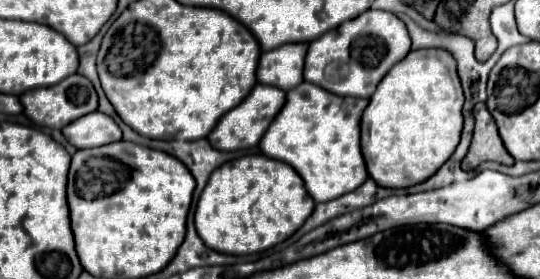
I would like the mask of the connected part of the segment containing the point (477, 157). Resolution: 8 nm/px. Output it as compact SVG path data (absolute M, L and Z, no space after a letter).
M479 102L473 108L473 116L475 116L475 130L473 130L473 140L471 140L469 152L461 162L463 170L467 170L467 172L475 170L485 160L493 160L493 162L499 162L499 164L513 166L515 160L505 150L503 142L499 140L495 120L491 118L491 114L489 114L489 110L483 102Z

